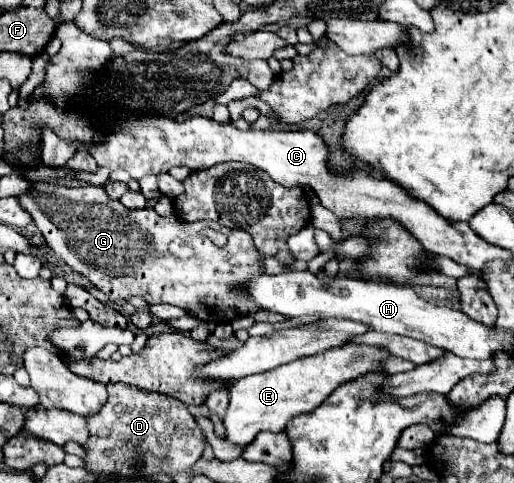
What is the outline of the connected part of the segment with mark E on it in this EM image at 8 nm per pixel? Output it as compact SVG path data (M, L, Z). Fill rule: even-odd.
M345 343L341 347L301 357L291 363L285 363L277 369L265 371L261 375L251 375L239 379L229 385L229 407L223 415L225 435L223 441L231 445L245 447L249 445L257 433L273 431L279 433L285 429L285 423L293 419L293 415L313 411L319 407L329 391L337 387L337 383L345 383L345 379L355 379L357 375L365 375L365 371L383 371L379 361L389 353L377 351L377 347L361 347L359 343Z

